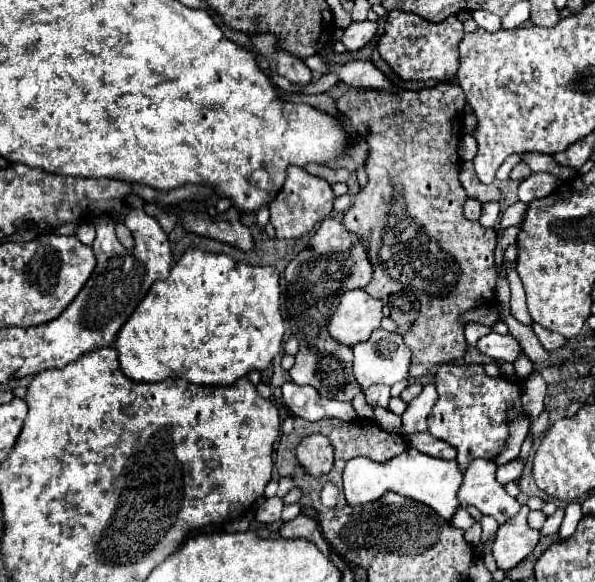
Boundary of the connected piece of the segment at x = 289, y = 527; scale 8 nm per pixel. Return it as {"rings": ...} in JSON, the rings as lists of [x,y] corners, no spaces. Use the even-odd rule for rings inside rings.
{"rings":[[[300,514],[300,516],[298,516],[298,518],[294,518],[294,520],[282,522],[280,534],[282,534],[284,538],[304,536],[304,538],[312,540],[312,542],[314,542],[314,544],[316,544],[324,554],[328,554],[328,552],[330,552],[330,546],[328,546],[328,542],[324,540],[324,536],[322,536],[322,532],[320,532],[318,524],[316,524],[310,516],[306,516],[306,514]]]}

